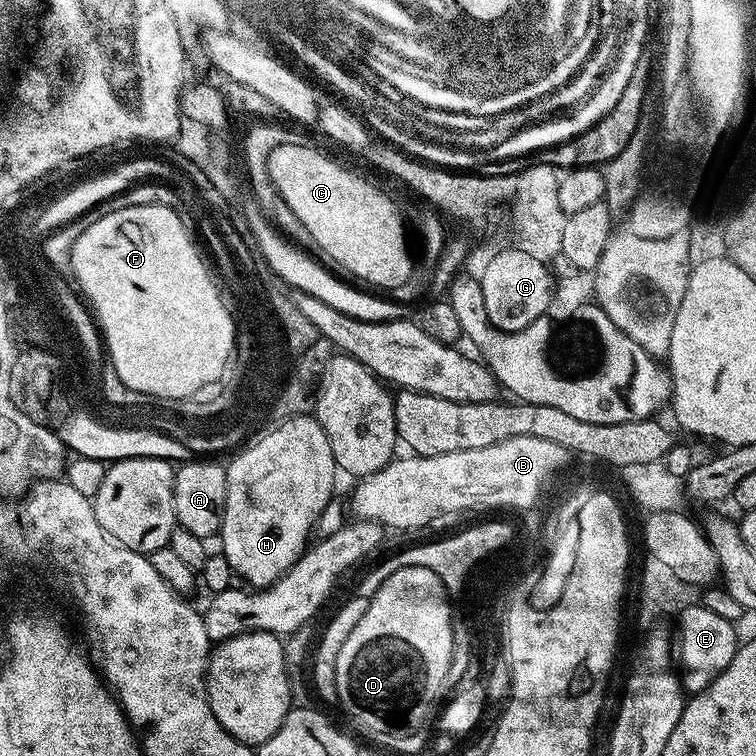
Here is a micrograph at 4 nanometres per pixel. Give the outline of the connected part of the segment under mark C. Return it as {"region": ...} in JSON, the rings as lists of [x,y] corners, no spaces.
{"region":[[[298,142],[280,144],[273,150],[268,159],[268,173],[284,204],[290,206],[298,222],[306,226],[313,245],[330,254],[336,264],[350,270],[350,274],[358,274],[358,278],[370,286],[377,284],[388,290],[413,279],[412,256],[404,237],[406,224],[402,212],[392,205],[386,193],[347,172],[318,149]]]}

